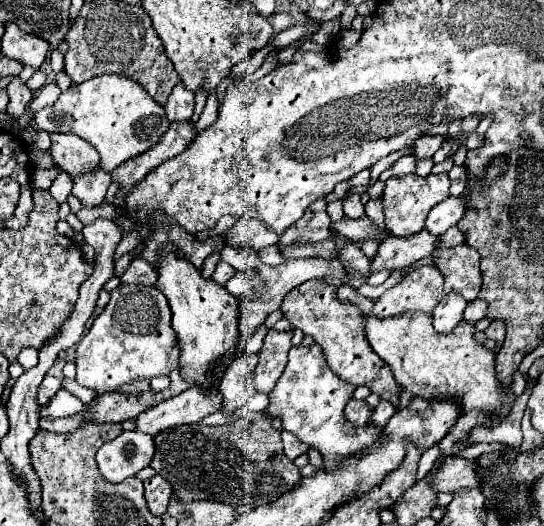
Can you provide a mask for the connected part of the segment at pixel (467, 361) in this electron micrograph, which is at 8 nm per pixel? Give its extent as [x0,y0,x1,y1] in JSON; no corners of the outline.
[337,286,515,424]

